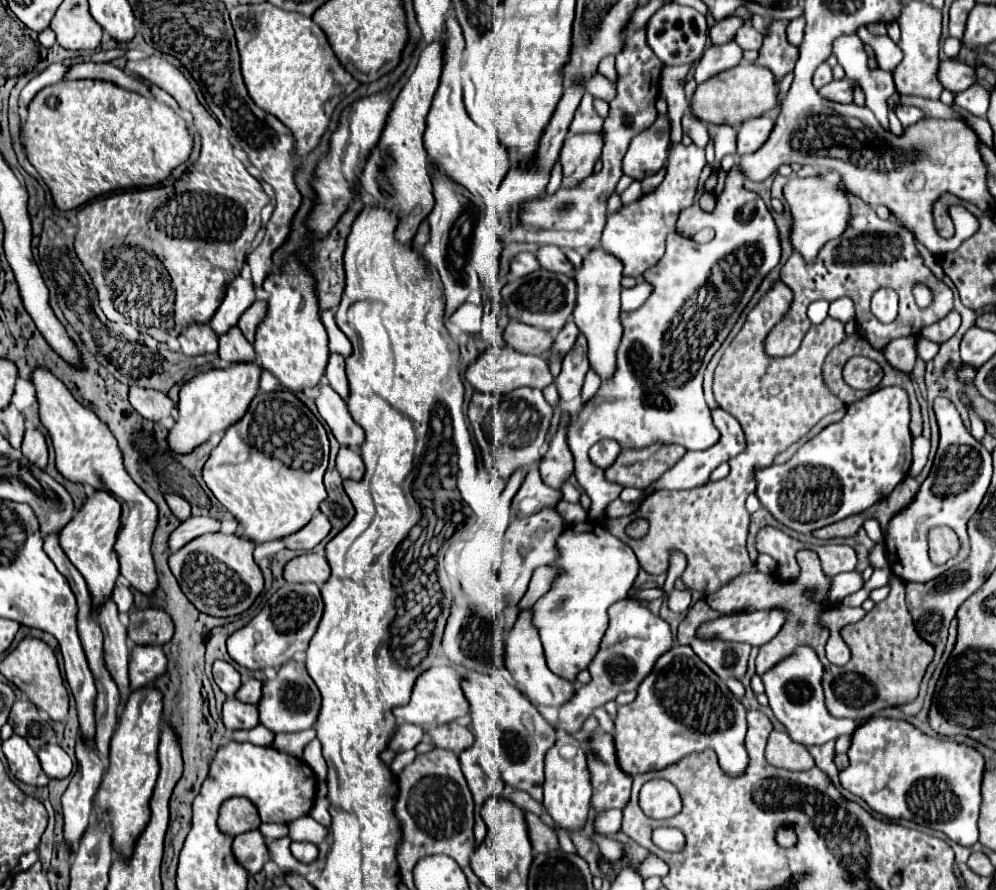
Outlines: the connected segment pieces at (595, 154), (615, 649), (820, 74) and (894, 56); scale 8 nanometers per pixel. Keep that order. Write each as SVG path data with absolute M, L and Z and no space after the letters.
M569 135L561 149L561 169L563 181L561 187L569 189L579 185L593 173L593 167L601 155L603 137L597 135Z
M623 599L619 603L613 603L609 607L609 629L601 641L599 653L589 663L591 681L577 689L575 697L559 709L559 729L567 733L577 733L583 721L593 713L593 709L603 707L607 701L613 701L621 691L635 691L641 681L651 673L655 661L663 653L667 653L671 645L671 629L659 615L653 615L637 601Z
M827 65L827 67L819 67L817 71L815 71L815 77L813 77L813 85L819 89L819 87L823 87L823 85L827 85L827 83L831 83L833 81L833 69Z
M865 27L859 29L857 35L861 37L863 43L867 43L867 45L873 47L873 51L875 51L875 55L877 55L877 63L879 63L881 69L893 71L893 69L901 63L903 53L901 53L901 49L889 39L889 35L879 35L879 37L875 37L873 33L867 33Z

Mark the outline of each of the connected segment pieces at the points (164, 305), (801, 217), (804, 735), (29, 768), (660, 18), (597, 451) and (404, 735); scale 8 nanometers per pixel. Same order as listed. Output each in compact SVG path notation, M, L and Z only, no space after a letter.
M153 55L139 61L127 59L125 71L165 89L181 105L181 109L193 113L195 127L199 129L199 135L203 139L201 157L183 173L179 181L173 183L171 189L163 191L163 187L155 187L125 191L83 205L77 213L79 225L75 235L75 251L81 263L87 267L97 291L107 293L107 319L111 319L113 323L131 323L139 331L143 331L145 337L151 337L157 343L165 343L169 337L179 337L179 333L175 331L181 331L183 327L193 323L207 323L215 315L217 307L223 301L227 285L241 273L247 261L249 247L257 231L261 229L259 211L269 203L269 197L265 195L261 183L253 175L249 175L245 165L235 157L229 139L221 137L217 119L211 117L209 111L197 101L191 83L177 67L173 67L167 59Z
M821 173L817 177L801 177L801 179L791 177L789 183L785 185L783 193L789 203L791 217L793 217L793 233L791 233L793 247L797 253L801 253L805 257L805 261L813 263L819 249L827 241L843 235L843 231L847 229L849 219L851 219L849 191L841 179L829 181L827 173Z
M807 645L795 649L789 657L785 657L785 661L779 661L779 665L771 667L763 675L769 707L773 709L775 717L787 727L789 737L801 745L823 745L831 739L855 731L855 723L851 719L835 719L829 715L825 707L821 677L823 677L823 665L817 653Z
M19 735L9 737L7 741L3 741L1 751L7 757L9 771L11 771L11 775L15 779L19 779L19 781L23 781L27 785L37 785L37 787L47 785L49 779L43 773L37 755L29 747L29 743L23 741L23 737L19 737Z
M675 1L665 3L645 25L647 29L647 43L651 45L653 53L661 59L663 65L685 65L695 63L705 51L707 43L707 19L693 7L679 5Z
M599 441L591 447L591 461L601 467L601 469L607 469L619 455L621 451L621 445L617 441Z
M403 723L397 727L395 737L389 743L389 749L393 749L395 753L399 751L407 751L407 749L415 749L421 739L425 737L425 729L421 729L419 725L411 725L411 723Z

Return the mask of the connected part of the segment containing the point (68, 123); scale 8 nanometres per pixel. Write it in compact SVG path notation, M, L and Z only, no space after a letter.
M61 81L41 89L29 103L29 115L23 129L27 137L27 157L51 189L55 207L61 211L75 209L91 197L109 191L159 185L175 167L185 163L193 151L193 137L183 117L161 101L145 99L139 93L121 89L109 81Z

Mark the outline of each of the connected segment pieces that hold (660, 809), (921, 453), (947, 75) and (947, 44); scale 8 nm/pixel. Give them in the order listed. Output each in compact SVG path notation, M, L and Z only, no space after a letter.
M651 779L643 785L639 795L639 807L647 817L653 819L669 819L675 817L681 809L679 791L665 779Z
M925 437L913 439L913 465L911 465L911 471L909 471L911 477L917 477L923 471L927 457L929 457L929 451L931 451L929 439L925 439Z
M957 59L941 61L939 81L943 83L945 89L949 89L953 93L961 93L961 91L969 89L973 83L977 83L975 67L969 67Z
M949 37L943 43L943 51L949 58L956 58L962 48L959 39Z

